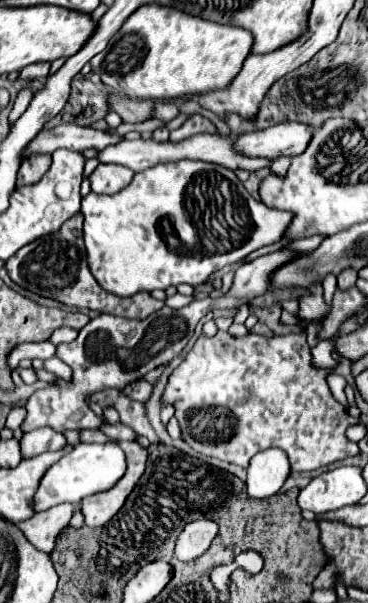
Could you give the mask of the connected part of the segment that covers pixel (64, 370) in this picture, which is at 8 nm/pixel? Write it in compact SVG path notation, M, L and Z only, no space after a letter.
M51 358L51 360L47 360L47 362L45 362L45 370L57 374L57 376L63 378L65 382L71 382L71 368L69 368L63 360L59 360L59 358Z

